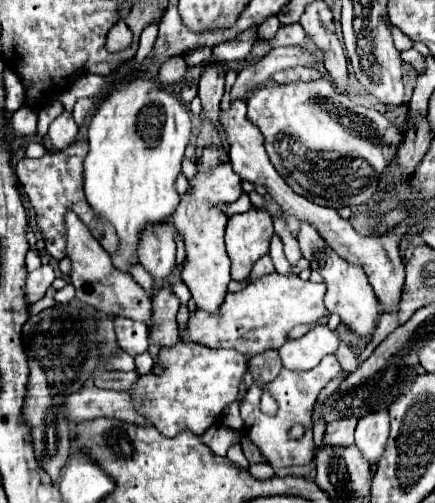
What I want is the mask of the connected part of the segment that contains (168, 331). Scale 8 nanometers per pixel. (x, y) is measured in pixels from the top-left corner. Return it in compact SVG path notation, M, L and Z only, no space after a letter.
M163 287L153 295L153 315L151 315L153 323L149 327L149 339L157 347L171 347L179 341L175 323L177 309L179 301L169 287Z

